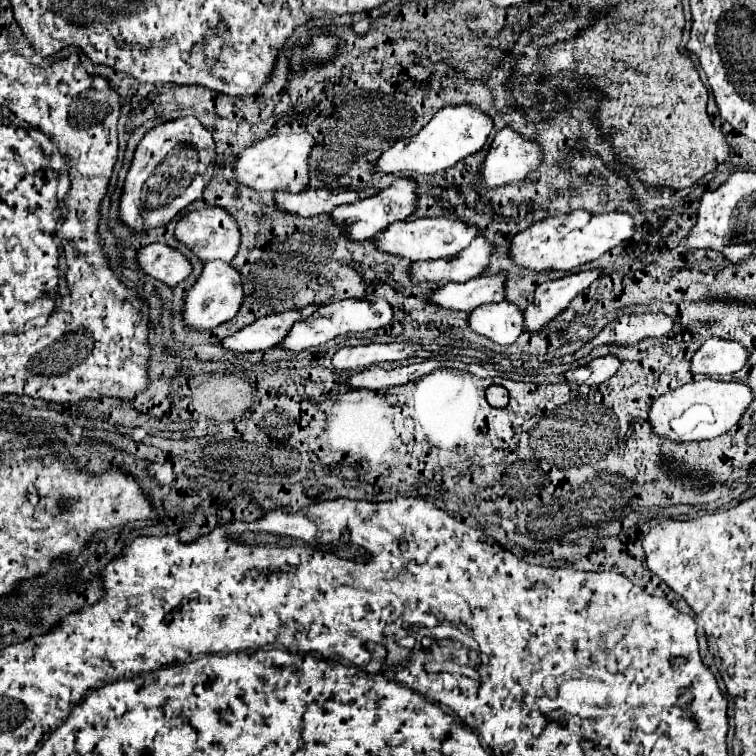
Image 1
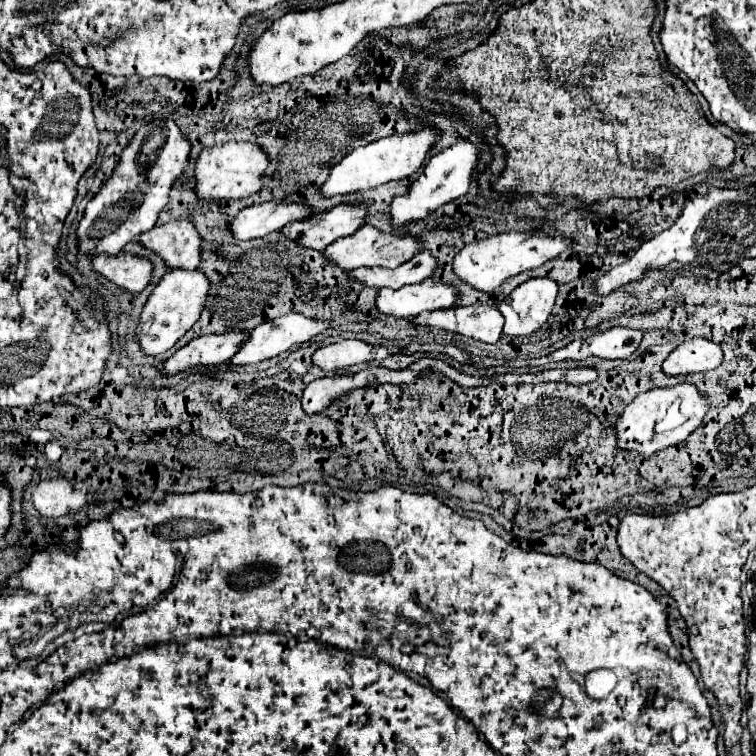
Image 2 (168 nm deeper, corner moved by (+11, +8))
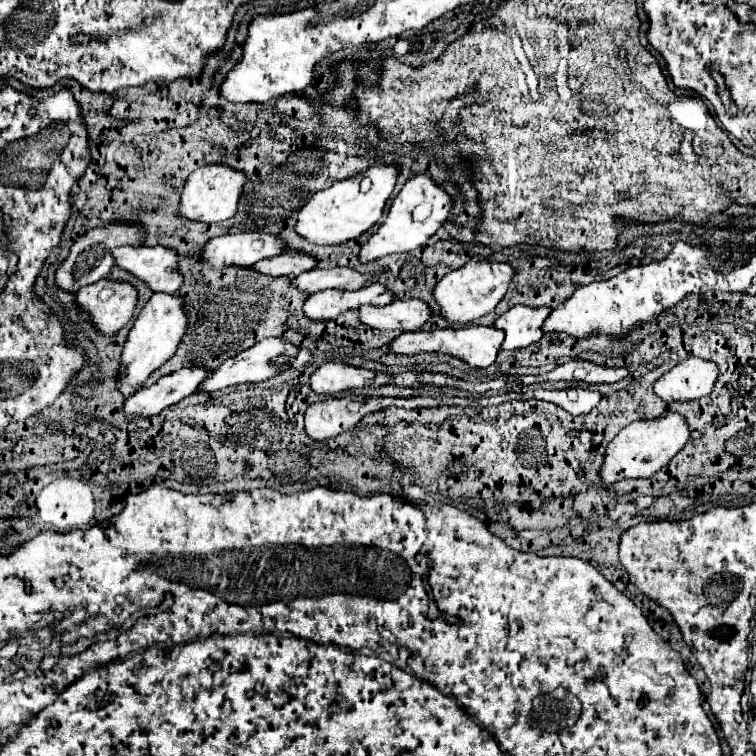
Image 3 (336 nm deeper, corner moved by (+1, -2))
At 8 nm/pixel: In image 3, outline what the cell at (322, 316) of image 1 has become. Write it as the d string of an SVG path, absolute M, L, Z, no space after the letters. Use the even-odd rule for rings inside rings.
M277 338L261 340L255 346L251 346L249 350L243 350L237 356L227 358L215 372L209 374L209 378L205 378L199 384L197 392L209 394L209 392L225 390L229 386L237 386L237 384L245 384L245 382L249 382L249 384L263 382L285 370L279 366L271 366L269 360L279 354L295 356L295 350L299 350L299 346L295 346L291 342L279 342Z

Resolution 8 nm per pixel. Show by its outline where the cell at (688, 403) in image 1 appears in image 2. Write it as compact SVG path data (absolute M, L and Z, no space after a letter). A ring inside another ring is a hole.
M675 384L643 392L631 404L627 404L627 408L623 410L623 414L615 424L619 448L651 456L653 452L659 452L667 446L675 446L701 426L709 406L711 406L709 398L695 384Z

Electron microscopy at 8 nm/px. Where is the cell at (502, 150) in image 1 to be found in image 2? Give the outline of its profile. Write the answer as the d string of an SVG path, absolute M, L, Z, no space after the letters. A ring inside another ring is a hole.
M459 138L451 148L435 154L421 176L411 184L409 194L403 198L395 198L391 202L391 218L397 226L403 226L413 220L423 220L429 210L439 208L441 204L455 200L459 196L465 196L471 188L471 180L475 170L479 168L479 156L481 156L481 146L475 142L469 142L465 138Z

